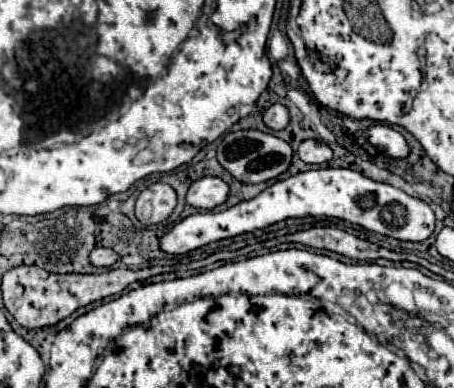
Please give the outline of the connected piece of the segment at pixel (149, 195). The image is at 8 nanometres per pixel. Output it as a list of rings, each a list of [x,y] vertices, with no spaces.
[[[156,182],[140,192],[136,200],[136,218],[142,224],[164,222],[176,208],[176,190],[170,184]]]

